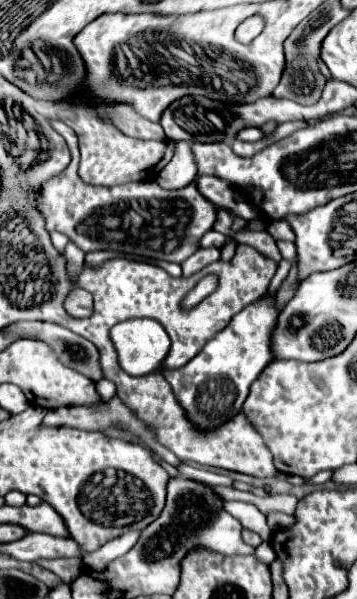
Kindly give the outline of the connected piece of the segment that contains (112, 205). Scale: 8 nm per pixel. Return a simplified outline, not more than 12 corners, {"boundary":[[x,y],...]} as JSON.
{"boundary":[[78,137],[39,188],[47,232],[83,252],[181,264],[213,228],[195,182],[91,186]]}

